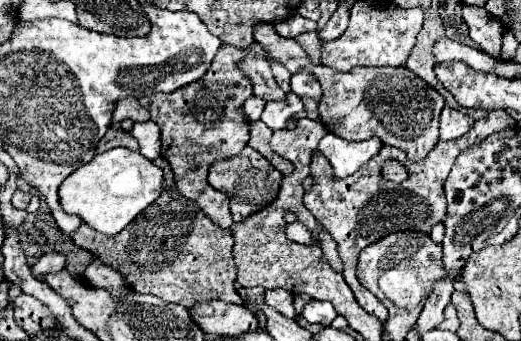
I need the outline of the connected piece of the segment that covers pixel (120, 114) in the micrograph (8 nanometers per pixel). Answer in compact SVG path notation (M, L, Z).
M126 97L120 99L114 107L114 123L122 123L124 119L132 119L132 121L150 121L150 113L138 103L136 97Z

